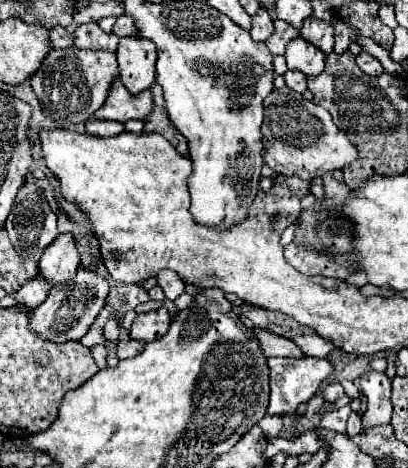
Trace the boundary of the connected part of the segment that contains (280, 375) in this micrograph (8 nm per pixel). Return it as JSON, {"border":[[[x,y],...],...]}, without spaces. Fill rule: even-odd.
{"border":[[[269,357],[269,387],[271,387],[271,401],[267,415],[287,415],[295,413],[297,405],[303,401],[309,401],[319,385],[333,373],[333,363],[327,359],[317,357],[299,357],[299,359],[283,359],[283,357]]]}

